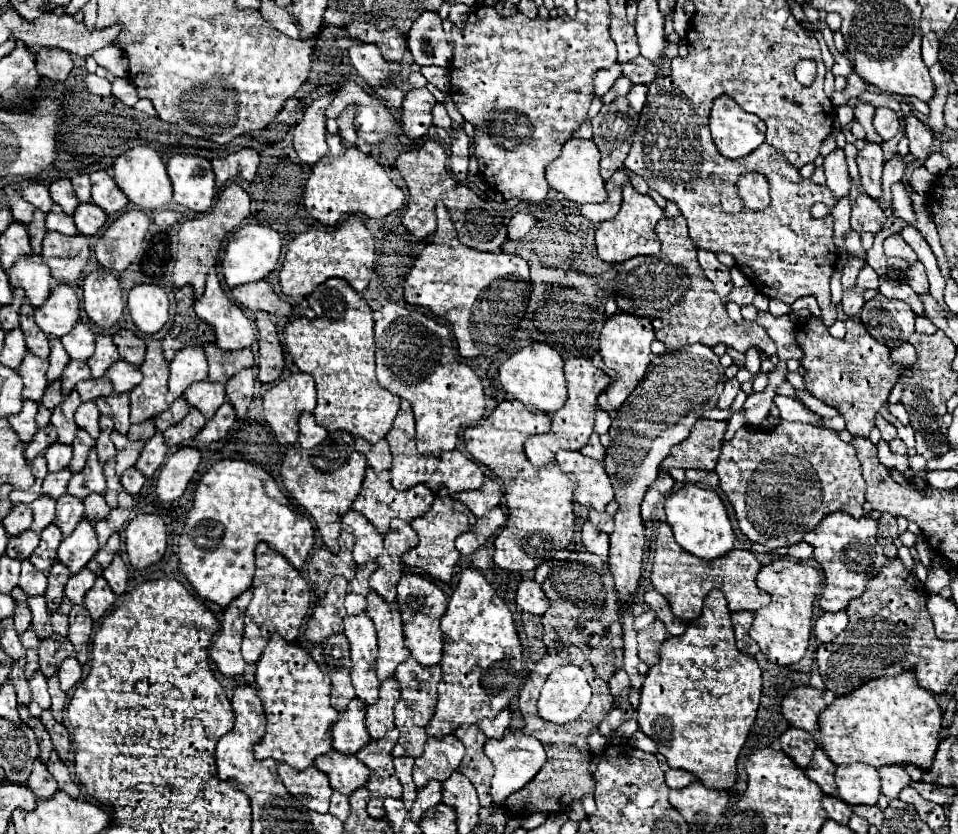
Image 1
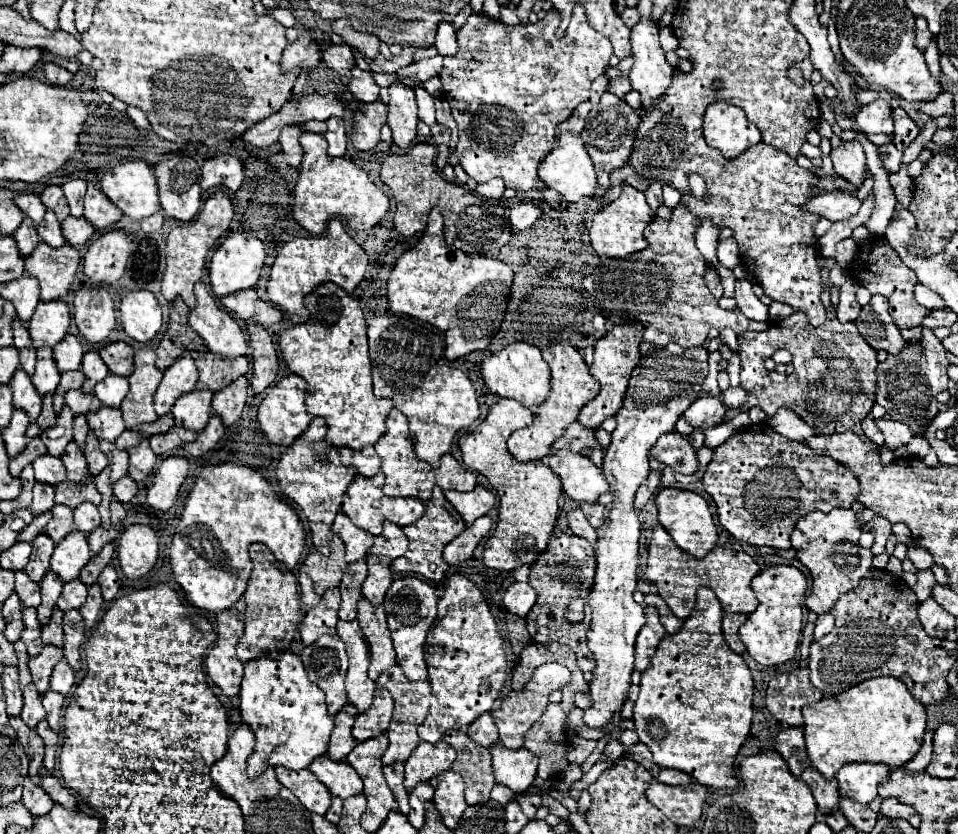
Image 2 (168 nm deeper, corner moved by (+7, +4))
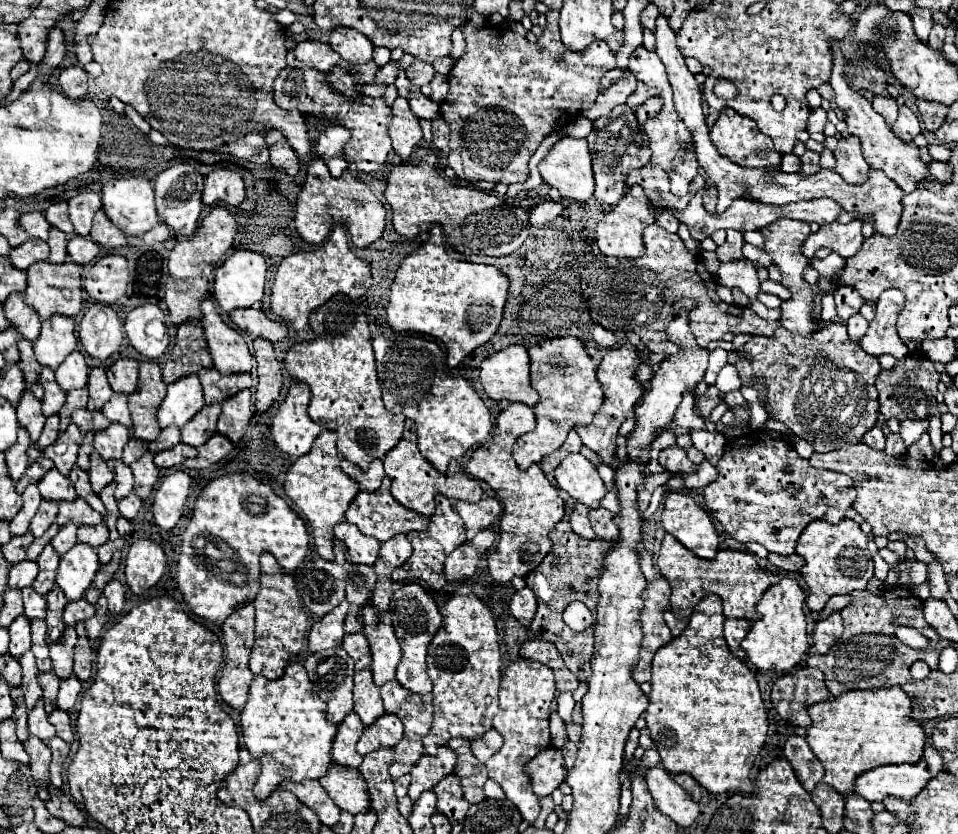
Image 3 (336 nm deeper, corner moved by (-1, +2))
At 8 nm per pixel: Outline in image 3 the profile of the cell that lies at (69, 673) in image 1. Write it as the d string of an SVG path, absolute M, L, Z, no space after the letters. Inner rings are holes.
M75 675L63 679L61 687L59 687L59 695L57 695L57 707L65 709L65 711L71 711L77 703L79 691L81 691L81 681Z

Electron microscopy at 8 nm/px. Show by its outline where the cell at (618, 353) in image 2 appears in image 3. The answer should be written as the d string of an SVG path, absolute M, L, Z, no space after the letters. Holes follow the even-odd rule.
M613 347L613 349L607 349L601 365L597 367L597 377L599 377L599 383L603 385L605 401L603 401L601 409L595 413L595 417L593 417L593 421L589 425L575 429L579 433L583 445L587 445L595 453L599 453L599 457L603 459L603 463L611 465L613 469L619 467L619 463L611 461L611 457L615 455L615 447L617 447L615 445L617 431L619 431L621 423L633 411L633 407L639 401L639 397L643 395L643 385L635 377L635 371L637 371L637 367L641 363L643 363L643 359L639 357L639 351L635 347Z

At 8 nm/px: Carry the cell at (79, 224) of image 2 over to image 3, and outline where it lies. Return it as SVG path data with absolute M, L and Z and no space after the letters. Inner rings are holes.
M73 235L67 243L67 253L71 255L71 259L79 265L87 265L91 263L97 255L99 255L99 243L95 243L93 239L89 237L83 237L83 235Z

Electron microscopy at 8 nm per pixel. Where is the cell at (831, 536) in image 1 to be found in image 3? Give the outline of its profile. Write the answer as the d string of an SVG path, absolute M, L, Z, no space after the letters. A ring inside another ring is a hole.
M817 519L805 527L797 541L797 555L805 559L801 575L807 581L807 607L811 611L823 611L833 595L847 595L867 587L873 577L873 555L867 551L867 541L869 537L853 519L841 519L837 525Z

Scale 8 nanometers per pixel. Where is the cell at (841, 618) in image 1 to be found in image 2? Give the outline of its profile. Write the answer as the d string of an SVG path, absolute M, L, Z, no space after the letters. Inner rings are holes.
M823 613L823 615L819 615L819 617L817 617L817 623L815 623L815 633L813 633L815 641L821 639L823 635L827 635L827 633L833 629L833 623L835 623L835 619L833 619L831 613Z

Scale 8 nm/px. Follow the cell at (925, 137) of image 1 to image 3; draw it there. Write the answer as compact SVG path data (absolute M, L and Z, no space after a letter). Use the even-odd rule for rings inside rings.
M905 105L899 107L899 117L897 117L895 125L891 125L891 129L905 143L911 143L915 139L915 135L921 133L921 125L919 125L917 115L911 109L907 109Z

